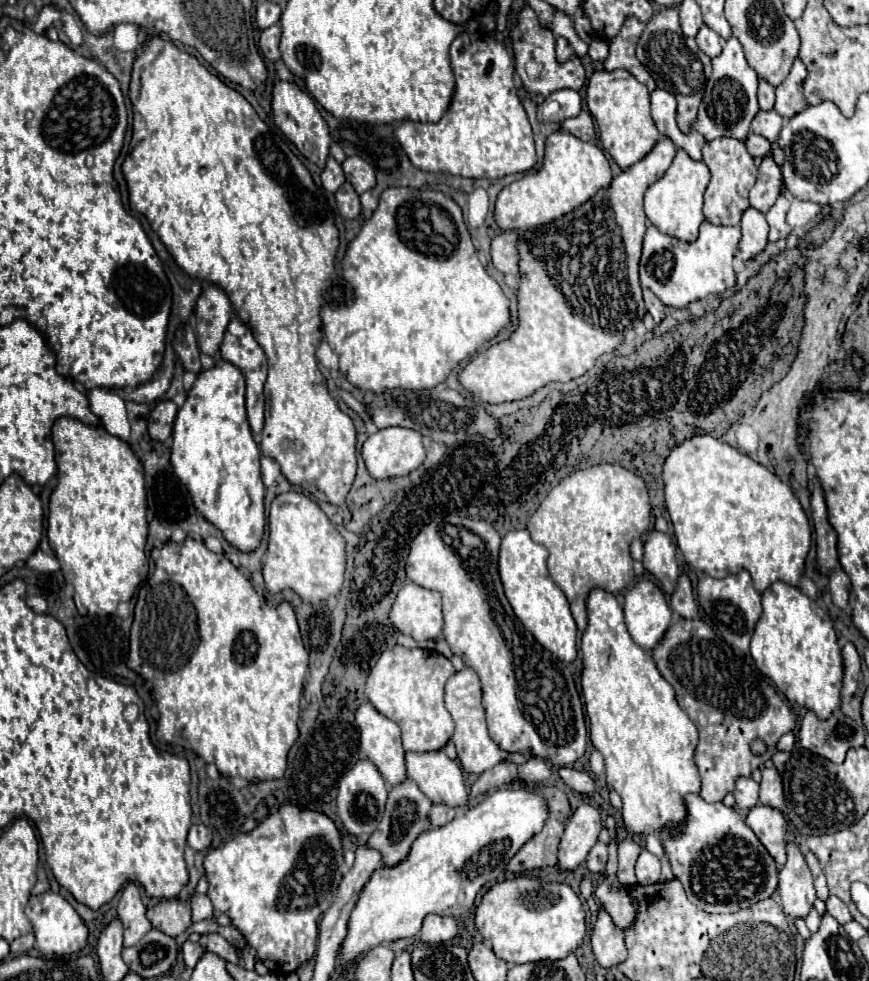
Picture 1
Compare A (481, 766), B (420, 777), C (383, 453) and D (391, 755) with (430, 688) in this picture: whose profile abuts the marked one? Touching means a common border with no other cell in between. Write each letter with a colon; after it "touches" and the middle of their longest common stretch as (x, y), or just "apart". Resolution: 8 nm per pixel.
A: touches (447, 708)
B: touches (424, 751)
C: apart
D: touches (391, 721)

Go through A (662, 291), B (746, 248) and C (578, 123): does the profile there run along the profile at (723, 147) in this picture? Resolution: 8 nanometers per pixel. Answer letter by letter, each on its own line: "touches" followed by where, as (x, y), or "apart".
A: touches (720, 225)
B: touches (743, 214)
C: apart

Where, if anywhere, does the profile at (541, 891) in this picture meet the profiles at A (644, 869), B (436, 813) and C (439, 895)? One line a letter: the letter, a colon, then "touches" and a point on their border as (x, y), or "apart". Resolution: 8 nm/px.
A: apart
B: apart
C: touches (492, 883)

